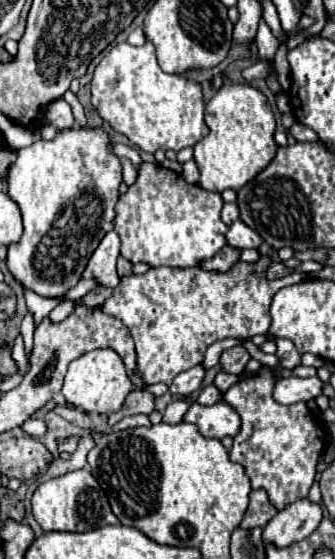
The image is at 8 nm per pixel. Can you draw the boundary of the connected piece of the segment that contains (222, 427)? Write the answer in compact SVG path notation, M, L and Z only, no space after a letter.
M195 401L185 413L183 421L197 425L203 437L215 437L215 439L221 439L225 435L235 437L241 425L237 411L223 401L215 405L199 405Z

